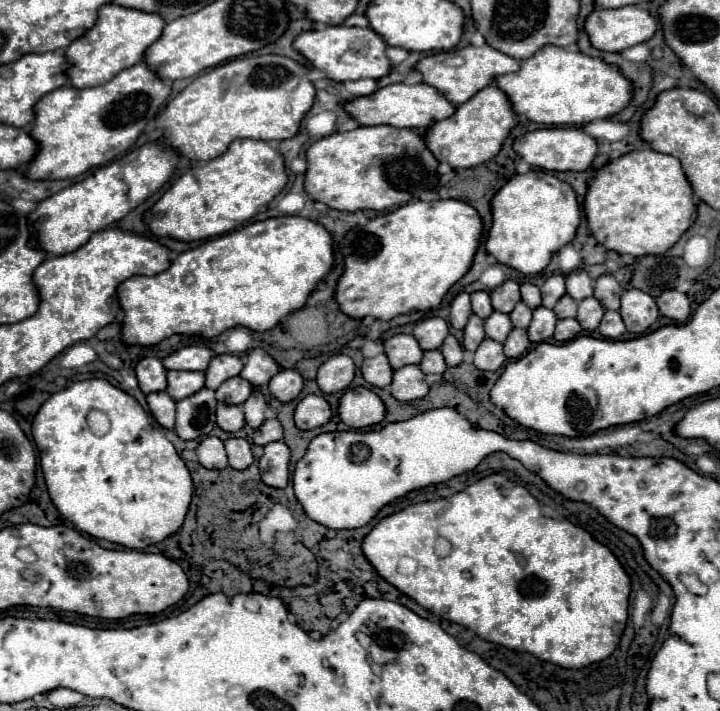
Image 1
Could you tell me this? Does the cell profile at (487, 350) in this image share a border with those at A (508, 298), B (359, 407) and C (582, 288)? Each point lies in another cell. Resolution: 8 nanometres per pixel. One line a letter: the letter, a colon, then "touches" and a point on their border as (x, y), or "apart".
A: apart
B: apart
C: apart

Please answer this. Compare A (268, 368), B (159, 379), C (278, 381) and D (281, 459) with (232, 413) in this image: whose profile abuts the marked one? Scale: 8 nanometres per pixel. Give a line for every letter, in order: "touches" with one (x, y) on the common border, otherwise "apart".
A: apart
B: apart
C: apart
D: apart

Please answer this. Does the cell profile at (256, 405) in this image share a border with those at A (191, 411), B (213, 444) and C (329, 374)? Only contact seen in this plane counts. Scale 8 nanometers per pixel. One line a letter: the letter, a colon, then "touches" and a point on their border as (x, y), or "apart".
A: apart
B: apart
C: apart

